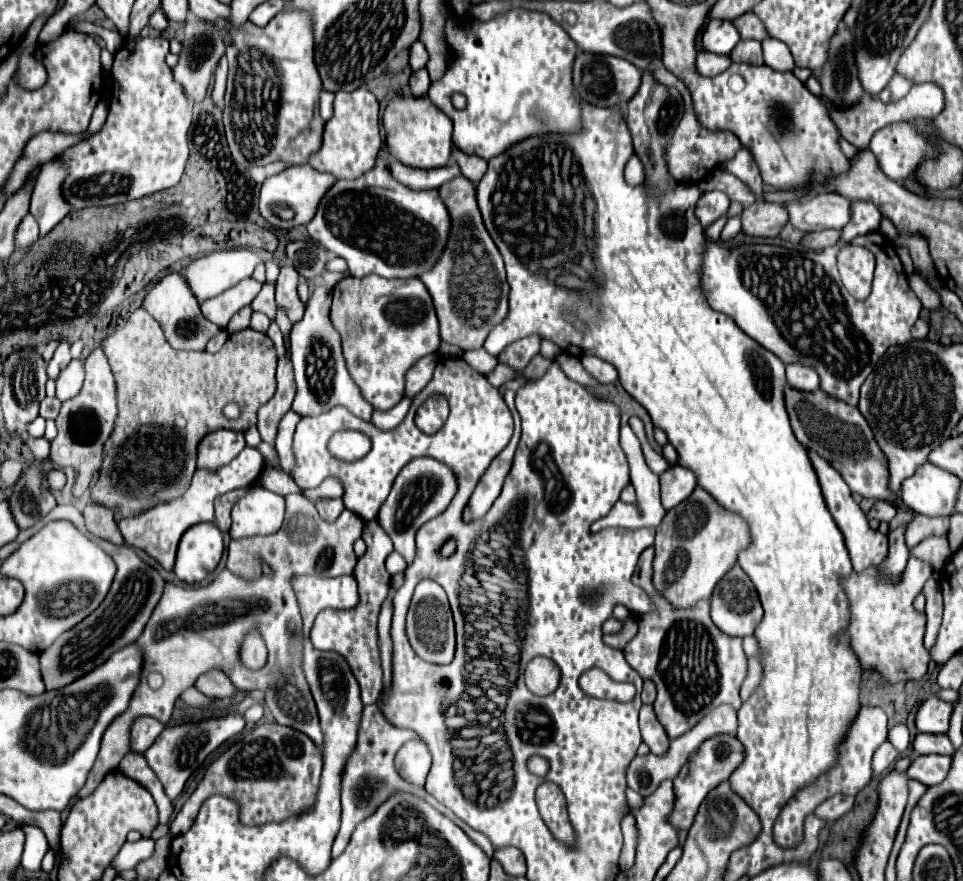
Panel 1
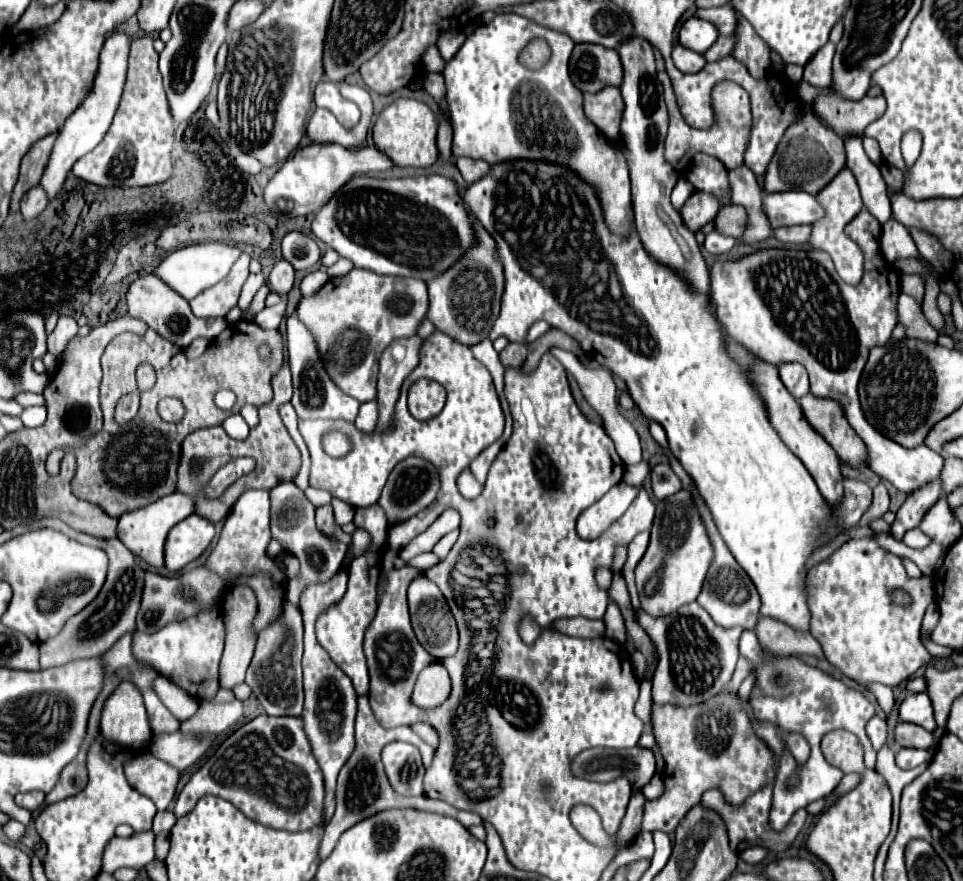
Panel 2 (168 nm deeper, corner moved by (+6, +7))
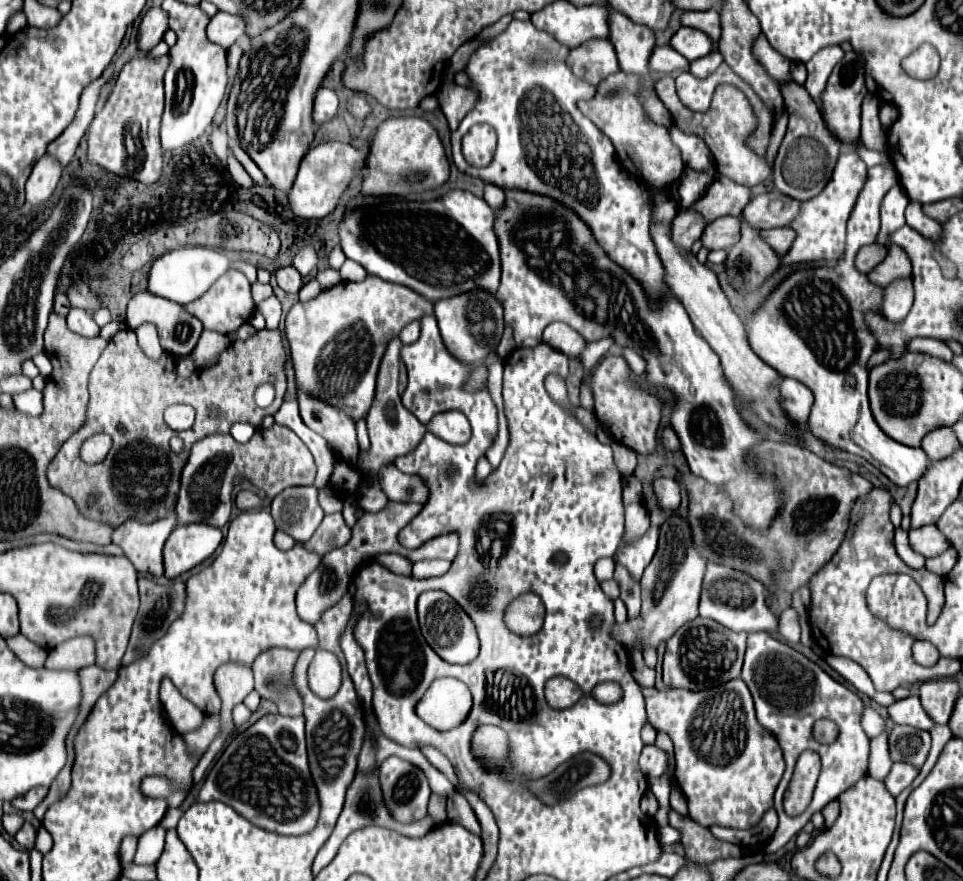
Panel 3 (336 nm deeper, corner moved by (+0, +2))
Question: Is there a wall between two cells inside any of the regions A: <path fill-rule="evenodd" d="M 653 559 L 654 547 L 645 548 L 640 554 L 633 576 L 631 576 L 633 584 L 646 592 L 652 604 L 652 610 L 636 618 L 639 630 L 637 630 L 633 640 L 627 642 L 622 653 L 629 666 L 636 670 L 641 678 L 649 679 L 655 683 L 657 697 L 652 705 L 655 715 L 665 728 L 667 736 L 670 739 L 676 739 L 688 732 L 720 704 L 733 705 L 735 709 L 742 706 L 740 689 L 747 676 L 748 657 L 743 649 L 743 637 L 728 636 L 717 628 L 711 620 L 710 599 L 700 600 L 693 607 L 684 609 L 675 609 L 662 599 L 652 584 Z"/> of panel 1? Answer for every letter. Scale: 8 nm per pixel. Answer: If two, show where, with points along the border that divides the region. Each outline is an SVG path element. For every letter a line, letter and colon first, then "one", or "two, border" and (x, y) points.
A: one

